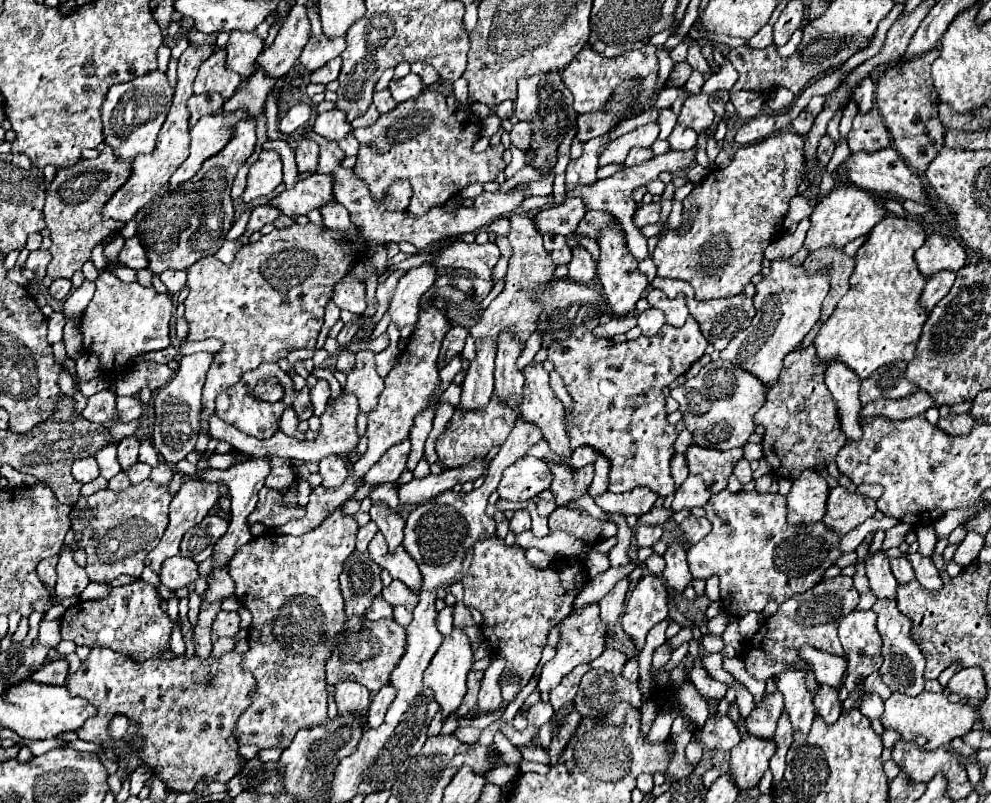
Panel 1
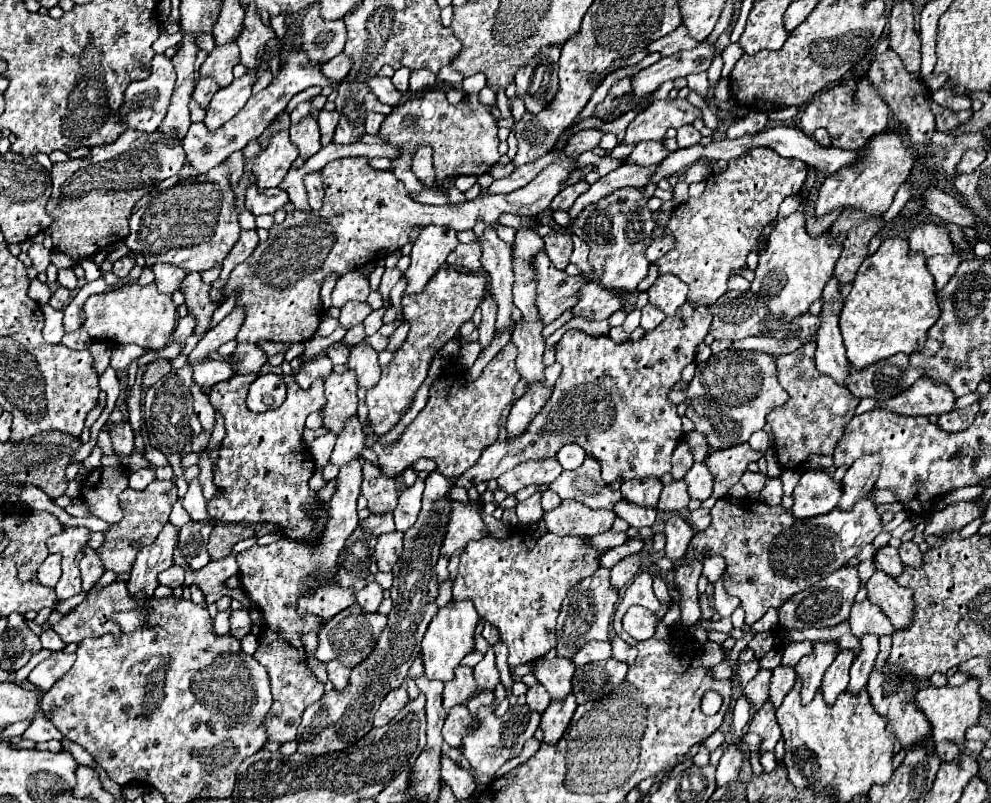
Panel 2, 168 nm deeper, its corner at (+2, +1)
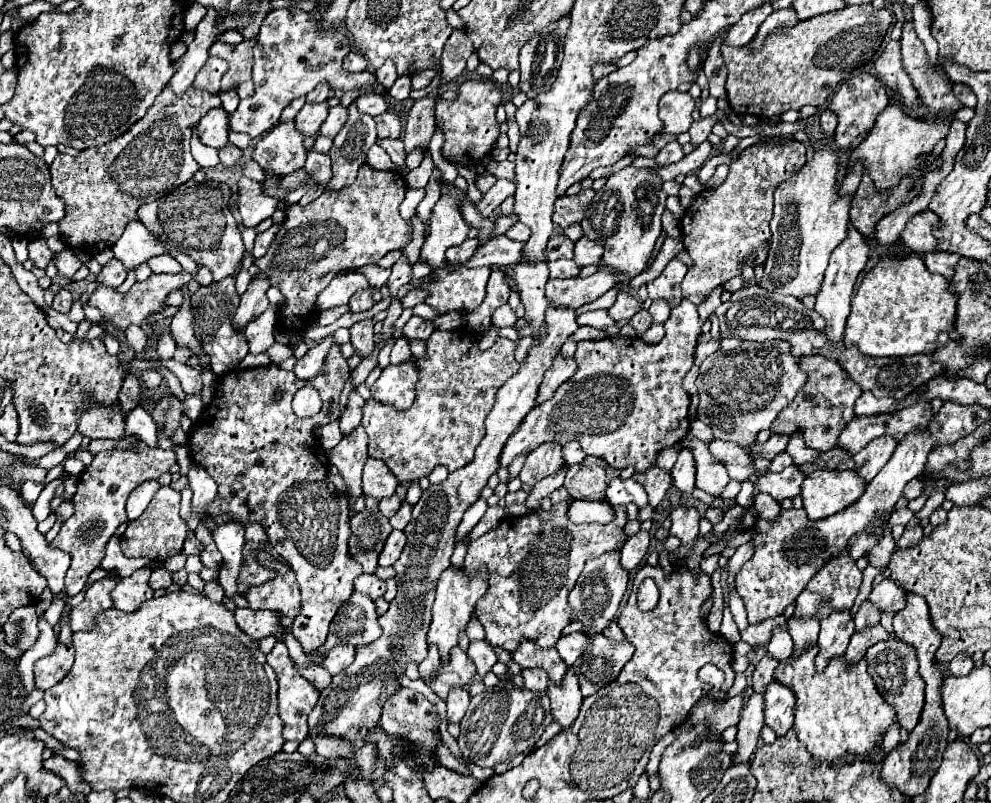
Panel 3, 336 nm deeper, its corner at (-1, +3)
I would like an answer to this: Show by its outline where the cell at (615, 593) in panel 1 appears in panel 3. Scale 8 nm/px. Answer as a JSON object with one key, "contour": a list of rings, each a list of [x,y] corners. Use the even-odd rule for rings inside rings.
{"contour":[[[640,530],[636,536],[630,536],[630,538],[626,540],[624,548],[620,550],[620,552],[622,552],[620,564],[622,564],[622,568],[624,568],[626,572],[636,570],[636,568],[644,562],[646,554],[648,554],[648,540],[650,540],[650,536],[648,536],[648,532],[644,532],[644,530]]]}

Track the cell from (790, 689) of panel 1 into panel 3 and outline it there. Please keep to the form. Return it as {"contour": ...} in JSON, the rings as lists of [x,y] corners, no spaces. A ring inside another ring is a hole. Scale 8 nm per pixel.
{"contour":[[[832,612],[820,624],[818,636],[818,654],[816,654],[816,670],[824,672],[832,658],[838,658],[846,652],[850,636],[854,634],[854,622],[850,612]]]}

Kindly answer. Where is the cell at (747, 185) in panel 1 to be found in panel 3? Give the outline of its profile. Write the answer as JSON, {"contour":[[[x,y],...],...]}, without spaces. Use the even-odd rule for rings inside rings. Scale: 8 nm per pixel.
{"contour":[[[802,142],[788,144],[788,148],[764,148],[764,144],[756,144],[756,146],[746,148],[730,164],[730,174],[718,188],[704,190],[696,196],[694,204],[684,212],[684,216],[680,220],[684,246],[690,252],[690,258],[694,262],[682,280],[682,296],[686,300],[690,300],[696,306],[702,304],[716,286],[720,286],[720,284],[724,284],[730,278],[740,274],[738,262],[744,260],[752,250],[756,252],[758,264],[762,264],[766,260],[766,248],[764,246],[766,246],[766,240],[770,238],[768,222],[772,218],[772,194],[780,182],[784,182],[790,176],[794,176],[796,172],[800,172],[804,164],[806,164],[806,146]]]}

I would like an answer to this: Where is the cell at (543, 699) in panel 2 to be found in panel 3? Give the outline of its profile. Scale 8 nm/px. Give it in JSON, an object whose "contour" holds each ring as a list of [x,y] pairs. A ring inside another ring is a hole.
{"contour":[[[532,668],[532,670],[522,670],[522,678],[524,678],[524,686],[530,692],[538,692],[538,694],[546,694],[546,686],[548,686],[548,676],[542,668]]]}

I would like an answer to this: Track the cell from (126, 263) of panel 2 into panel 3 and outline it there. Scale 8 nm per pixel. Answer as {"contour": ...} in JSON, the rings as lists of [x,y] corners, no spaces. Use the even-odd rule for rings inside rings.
{"contour":[[[112,258],[112,260],[102,268],[102,272],[96,276],[96,280],[102,282],[104,286],[116,288],[116,286],[120,286],[120,284],[126,280],[126,266],[124,266],[118,258]]]}

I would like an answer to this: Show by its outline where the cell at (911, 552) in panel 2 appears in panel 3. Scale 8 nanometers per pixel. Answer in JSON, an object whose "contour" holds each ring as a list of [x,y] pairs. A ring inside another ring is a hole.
{"contour":[[[916,526],[916,528],[910,528],[910,530],[906,528],[904,534],[902,534],[902,538],[896,544],[898,544],[898,548],[912,548],[912,546],[920,544],[922,538],[924,538],[922,536],[922,526]]]}

